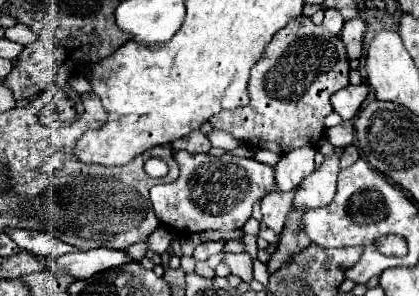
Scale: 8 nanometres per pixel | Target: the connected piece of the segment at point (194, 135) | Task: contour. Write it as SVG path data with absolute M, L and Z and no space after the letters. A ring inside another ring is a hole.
M194 130L194 132L190 132L190 136L184 136L184 138L174 140L172 142L172 148L174 150L186 150L186 152L198 154L198 152L210 152L212 144L210 144L208 136L202 130Z

